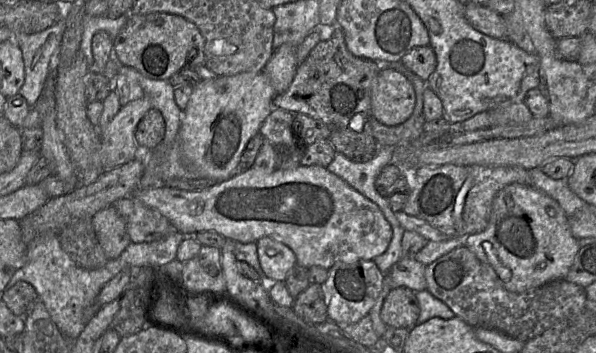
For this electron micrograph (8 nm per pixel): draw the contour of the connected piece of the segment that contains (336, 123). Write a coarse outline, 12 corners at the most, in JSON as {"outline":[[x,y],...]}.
{"outline":[[341,28],[298,64],[272,105],[323,122],[336,152],[379,148],[371,91],[383,68],[353,55]]}

